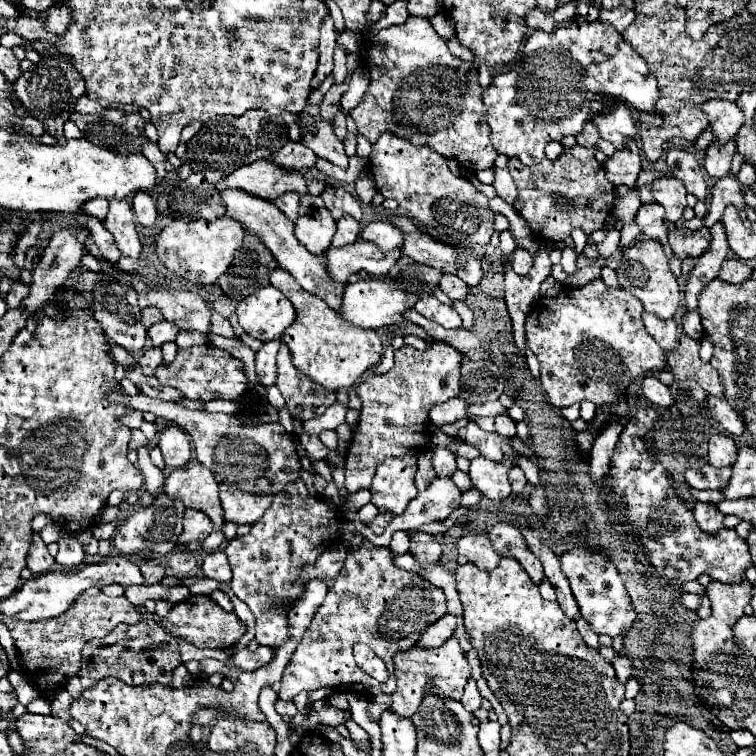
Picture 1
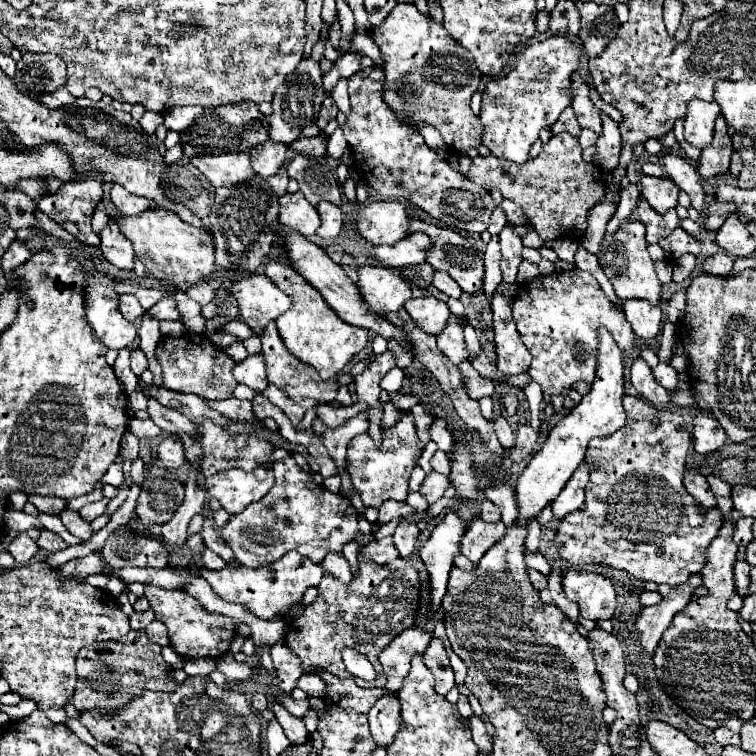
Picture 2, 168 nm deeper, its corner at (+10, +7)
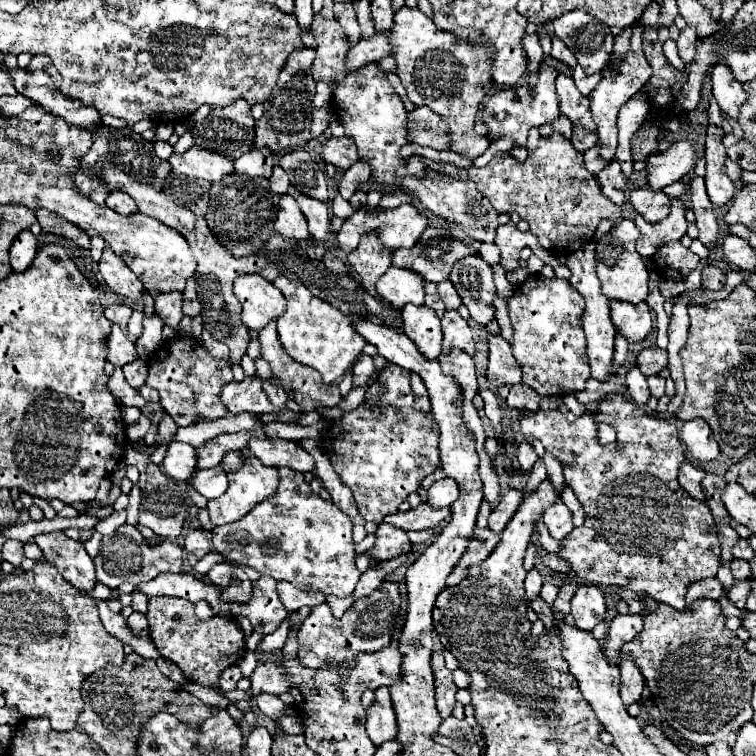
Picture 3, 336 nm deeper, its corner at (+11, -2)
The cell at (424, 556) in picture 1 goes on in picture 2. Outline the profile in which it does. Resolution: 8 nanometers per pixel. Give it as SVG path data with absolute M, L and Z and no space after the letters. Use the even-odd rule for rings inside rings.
M401 520L401 522L397 524L395 534L393 534L393 544L395 544L395 548L399 550L401 558L407 558L407 556L413 554L417 538L419 538L419 528L417 528L417 524L407 522L407 520Z

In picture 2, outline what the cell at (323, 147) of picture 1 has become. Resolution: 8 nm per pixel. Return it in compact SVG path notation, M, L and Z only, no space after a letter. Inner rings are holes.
M319 40L311 54L307 58L303 58L297 68L293 72L287 74L287 80L283 82L283 86L279 86L275 90L273 96L273 114L269 116L269 138L275 142L283 142L283 144L291 144L299 138L305 136L317 136L321 130L317 128L317 116L319 116L319 108L325 100L325 88L323 88L323 80L321 80L321 72L319 72L319 60L323 58L323 50L325 44L323 40Z

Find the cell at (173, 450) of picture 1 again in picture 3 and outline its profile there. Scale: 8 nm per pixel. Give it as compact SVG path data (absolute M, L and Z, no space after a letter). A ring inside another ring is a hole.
M172 441L162 461L162 471L176 481L188 481L196 469L196 449L188 443Z

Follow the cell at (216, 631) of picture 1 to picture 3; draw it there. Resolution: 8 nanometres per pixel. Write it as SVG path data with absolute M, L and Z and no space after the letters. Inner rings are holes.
M150 597L148 605L148 631L150 637L160 651L160 655L168 661L174 661L184 677L192 683L200 683L204 687L216 687L220 673L238 663L246 651L246 641L242 629L234 623L234 619L216 615L212 619L198 619L194 615L194 605L180 597Z

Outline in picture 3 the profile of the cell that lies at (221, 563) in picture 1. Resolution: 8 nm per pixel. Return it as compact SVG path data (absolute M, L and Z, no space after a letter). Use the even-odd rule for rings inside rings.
M216 563L212 569L210 569L210 573L206 575L214 585L220 585L220 587L226 587L226 585L230 585L230 581L232 581L232 571L228 569L228 565L224 565L224 563Z

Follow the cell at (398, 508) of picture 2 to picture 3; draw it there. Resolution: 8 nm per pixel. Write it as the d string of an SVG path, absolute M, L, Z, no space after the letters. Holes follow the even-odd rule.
M422 503L416 509L410 509L406 513L394 513L394 515L386 515L384 523L394 525L398 529L410 531L410 529L428 529L428 527L438 527L444 519L450 517L450 509L432 509L428 503Z

